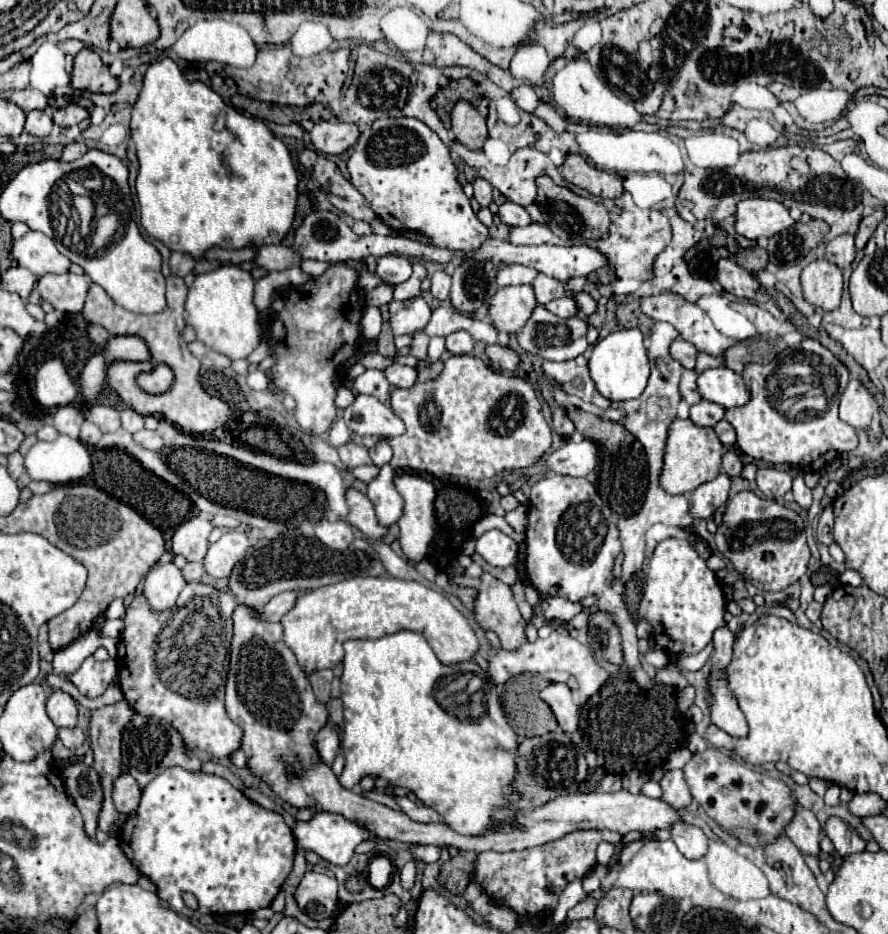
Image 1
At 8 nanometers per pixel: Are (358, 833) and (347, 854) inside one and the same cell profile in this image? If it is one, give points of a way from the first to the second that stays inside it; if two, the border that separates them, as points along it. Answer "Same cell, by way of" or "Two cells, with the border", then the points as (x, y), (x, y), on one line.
Same cell, by way of (350, 843)

